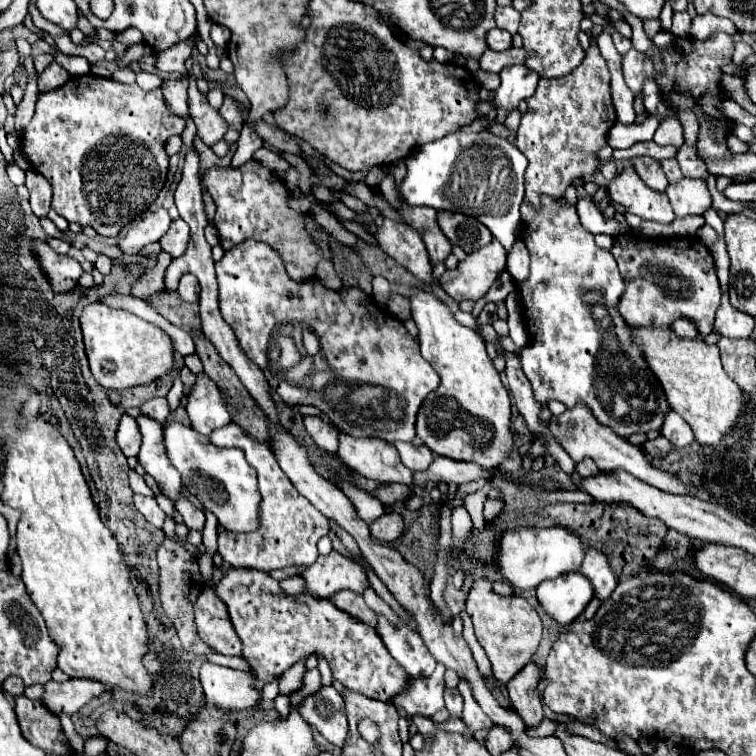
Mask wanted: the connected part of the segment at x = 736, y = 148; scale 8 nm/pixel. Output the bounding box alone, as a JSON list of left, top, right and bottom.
[726,132,749,153]

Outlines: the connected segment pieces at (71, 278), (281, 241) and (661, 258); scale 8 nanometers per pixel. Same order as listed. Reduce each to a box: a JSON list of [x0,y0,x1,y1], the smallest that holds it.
[[34,242,84,290],[202,160,322,282],[610,234,720,336]]

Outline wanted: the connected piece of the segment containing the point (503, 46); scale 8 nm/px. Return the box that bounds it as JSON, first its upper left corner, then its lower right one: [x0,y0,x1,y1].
[486,28,512,50]

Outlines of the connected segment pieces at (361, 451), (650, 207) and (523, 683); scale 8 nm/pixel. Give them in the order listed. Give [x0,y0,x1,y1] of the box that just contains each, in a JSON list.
[[336,432,412,484],[608,168,674,222],[506,662,544,726]]

